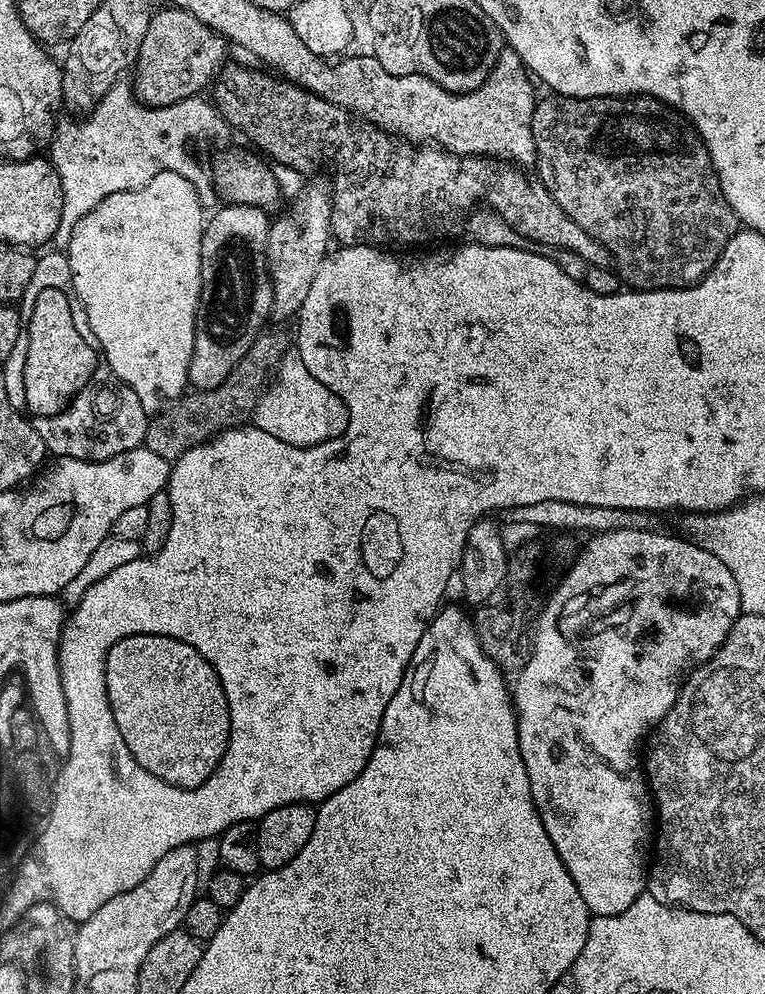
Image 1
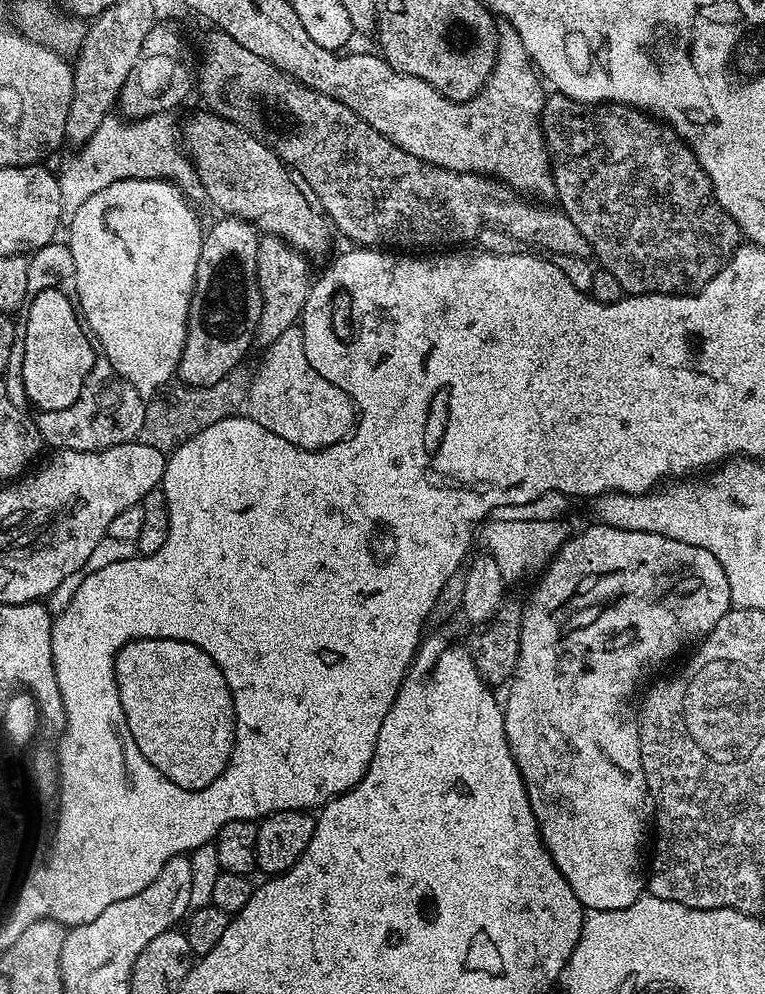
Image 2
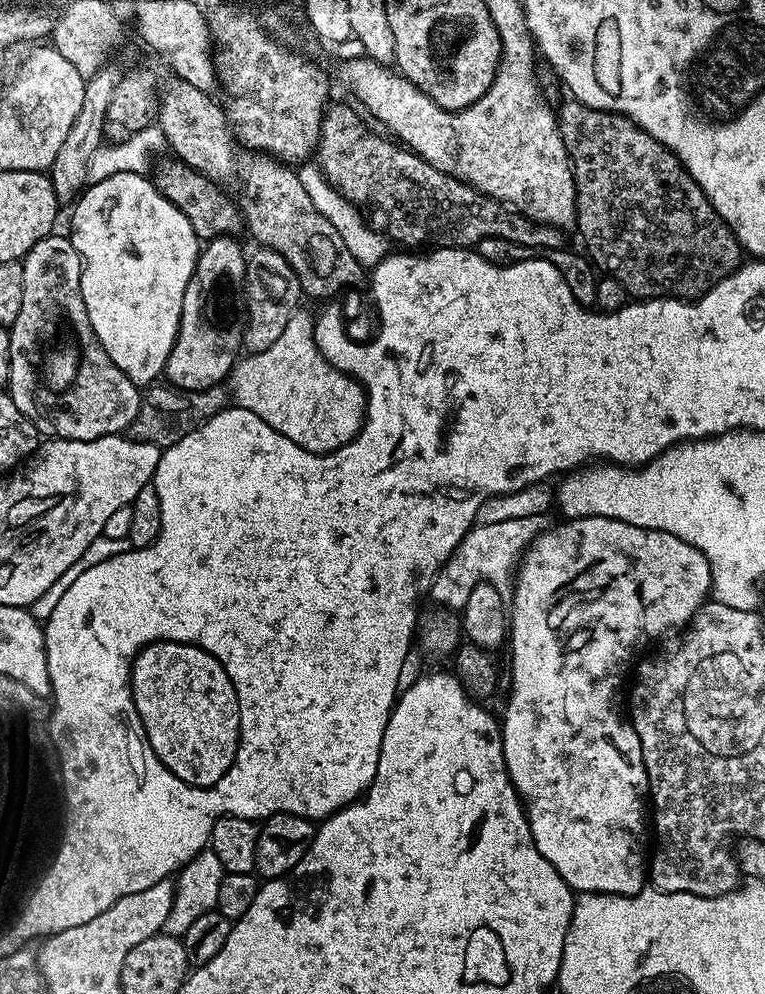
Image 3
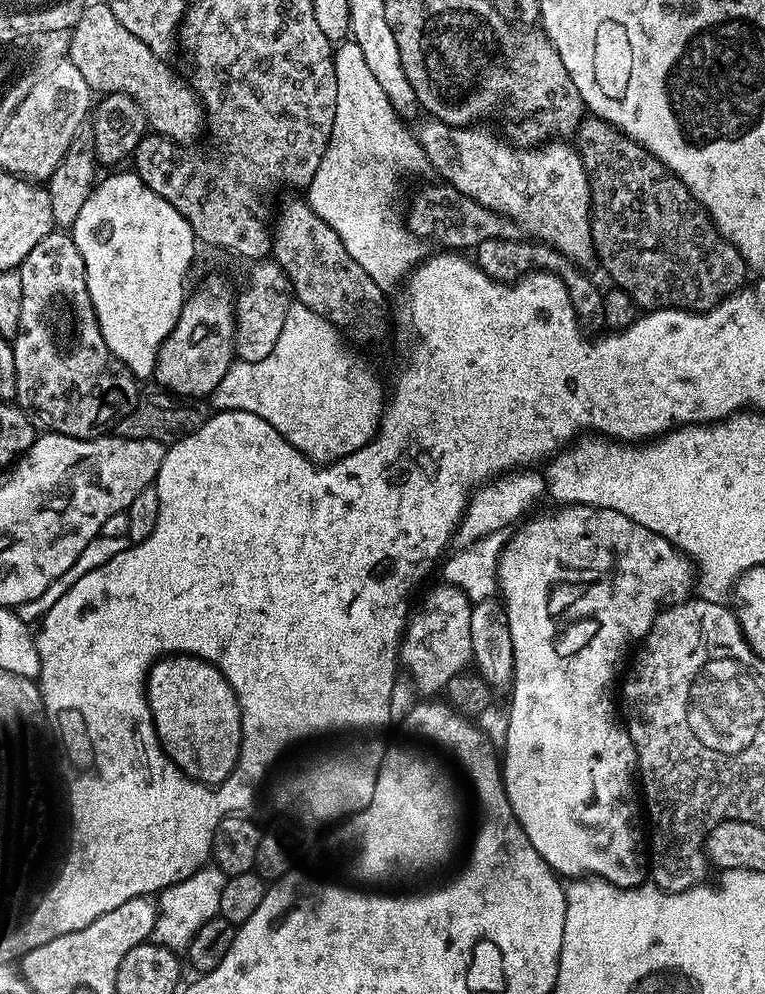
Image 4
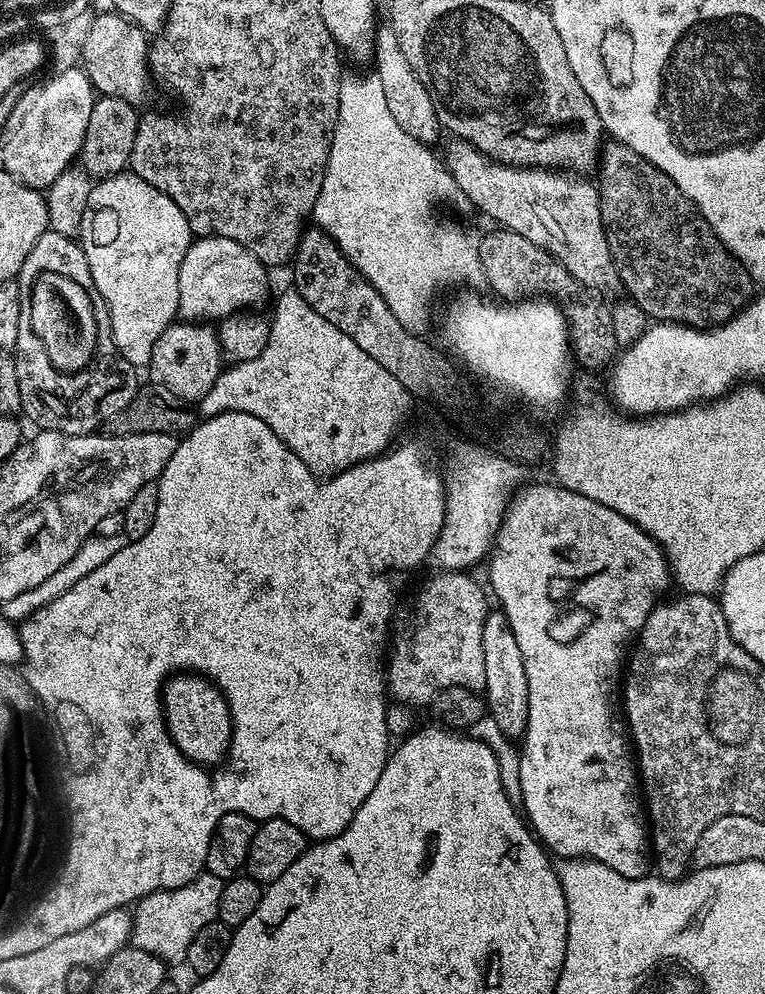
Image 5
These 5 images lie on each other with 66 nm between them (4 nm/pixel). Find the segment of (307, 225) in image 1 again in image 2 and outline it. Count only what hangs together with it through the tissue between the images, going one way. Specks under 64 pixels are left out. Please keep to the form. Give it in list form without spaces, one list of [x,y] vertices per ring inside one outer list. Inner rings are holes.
[[[260,236],[258,242],[258,286],[262,290],[262,314],[258,318],[258,326],[254,337],[255,343],[267,346],[286,330],[290,330],[300,319],[302,310],[306,306],[310,275],[308,276],[309,257],[305,253],[294,250],[282,238],[277,236]]]

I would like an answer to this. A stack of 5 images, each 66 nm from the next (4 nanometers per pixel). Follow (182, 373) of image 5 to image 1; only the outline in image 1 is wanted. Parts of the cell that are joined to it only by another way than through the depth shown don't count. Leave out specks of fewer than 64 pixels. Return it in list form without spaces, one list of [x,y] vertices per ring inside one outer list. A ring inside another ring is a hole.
[[[225,203],[207,217],[200,243],[200,309],[196,311],[194,354],[188,371],[193,389],[205,392],[222,386],[230,370],[242,362],[246,350],[265,331],[264,319],[272,314],[266,258],[269,223],[269,213],[252,204]]]

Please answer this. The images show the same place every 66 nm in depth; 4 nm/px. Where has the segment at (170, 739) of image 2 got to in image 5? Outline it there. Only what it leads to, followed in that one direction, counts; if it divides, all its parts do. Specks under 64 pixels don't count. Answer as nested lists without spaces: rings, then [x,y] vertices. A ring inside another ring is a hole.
[[[177,673],[165,683],[162,699],[165,724],[177,751],[192,763],[201,766],[219,765],[227,757],[232,741],[232,715],[215,683],[197,673]]]

